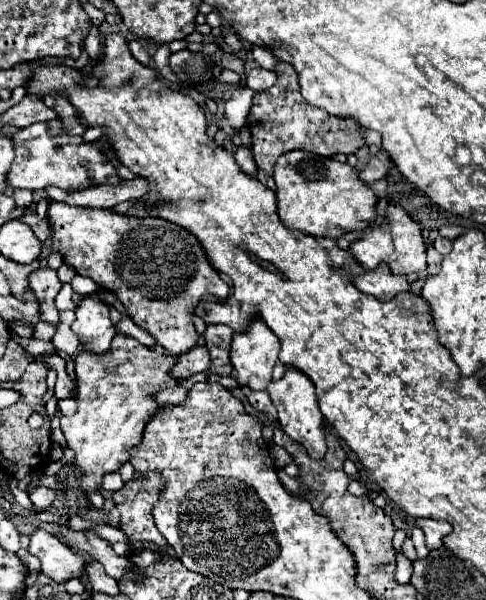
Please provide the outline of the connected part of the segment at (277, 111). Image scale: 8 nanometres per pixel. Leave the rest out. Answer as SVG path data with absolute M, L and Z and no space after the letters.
M277 63L275 73L277 73L277 83L267 91L255 93L253 109L249 113L249 123L247 123L253 135L251 151L261 171L271 175L277 157L287 151L303 149L323 157L333 157L337 153L345 153L345 155L355 153L365 143L361 137L361 125L357 125L355 119L337 119L335 115L329 115L327 111L313 107L301 97L297 73L293 71L293 67L285 63Z

